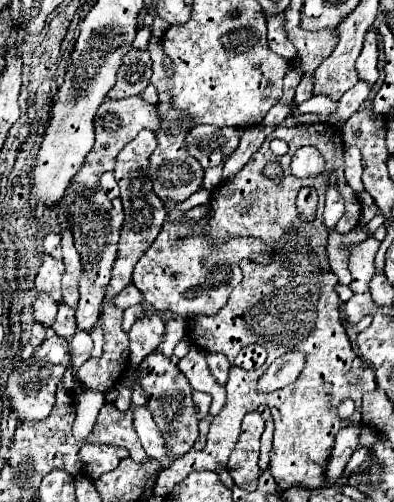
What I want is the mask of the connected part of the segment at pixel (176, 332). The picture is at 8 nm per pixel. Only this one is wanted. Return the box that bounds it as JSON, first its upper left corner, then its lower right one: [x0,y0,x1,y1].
[157,318,187,356]

